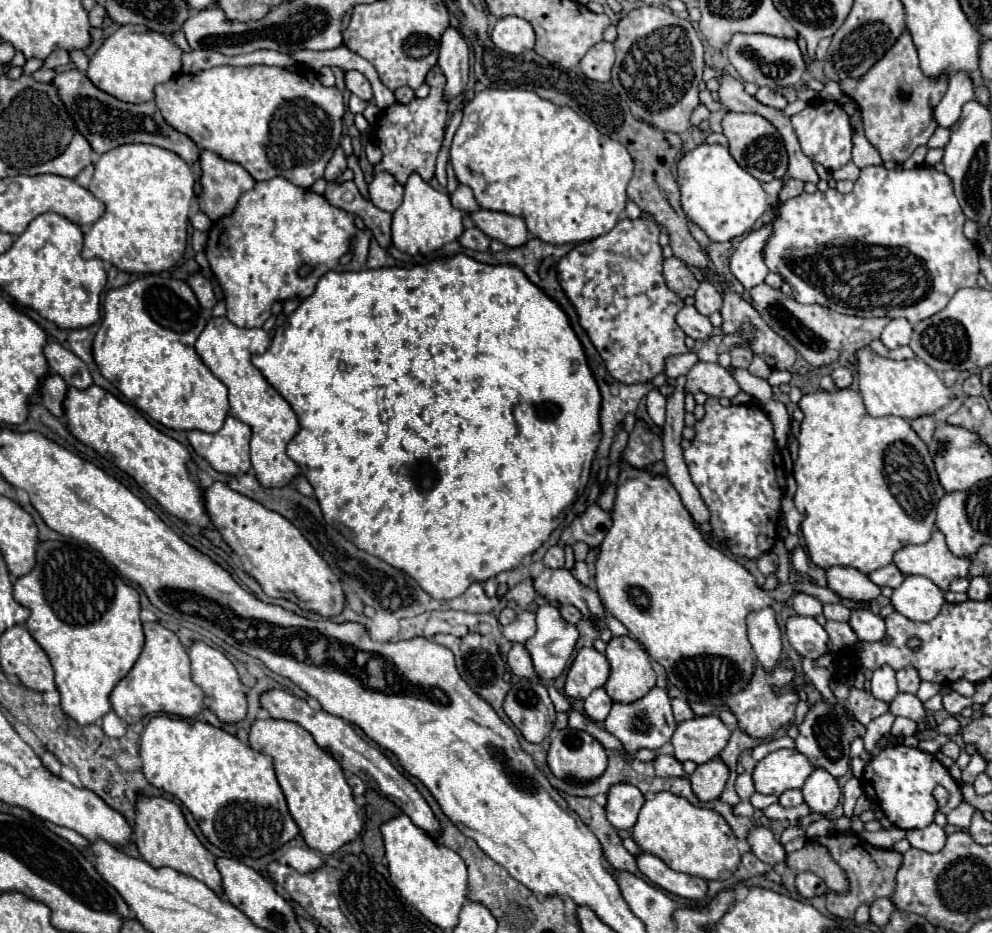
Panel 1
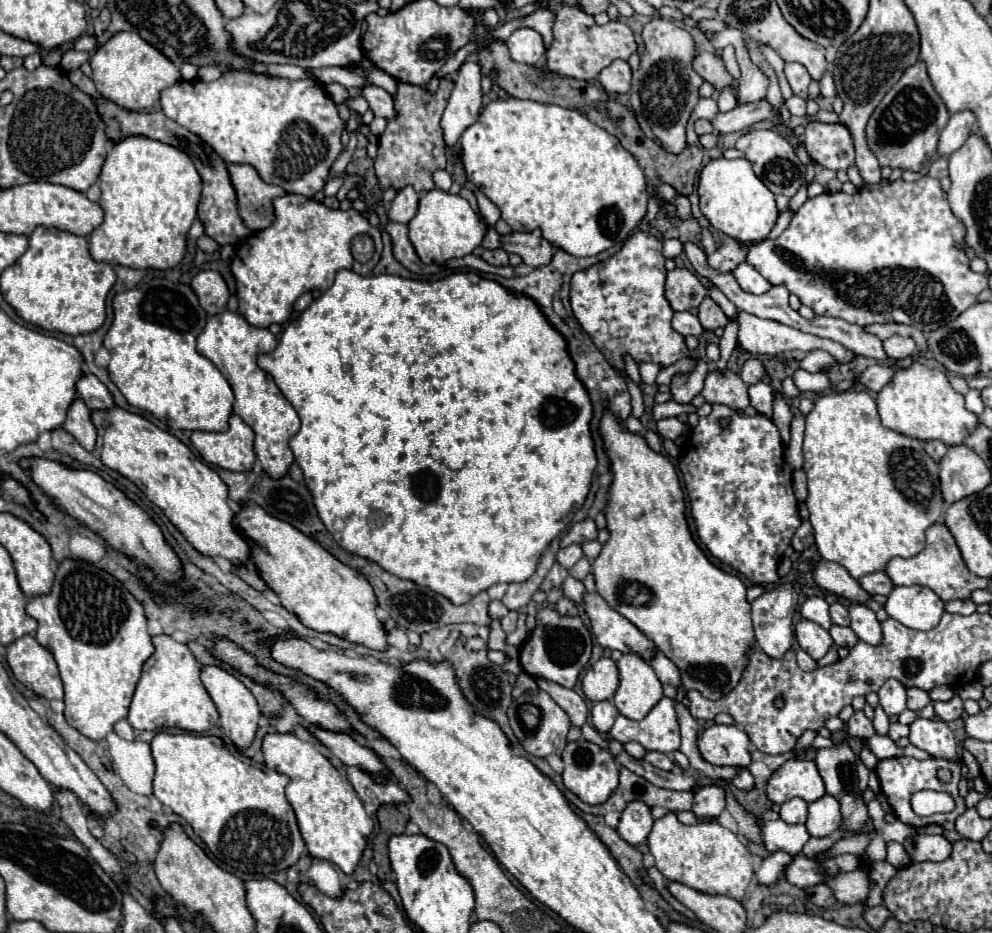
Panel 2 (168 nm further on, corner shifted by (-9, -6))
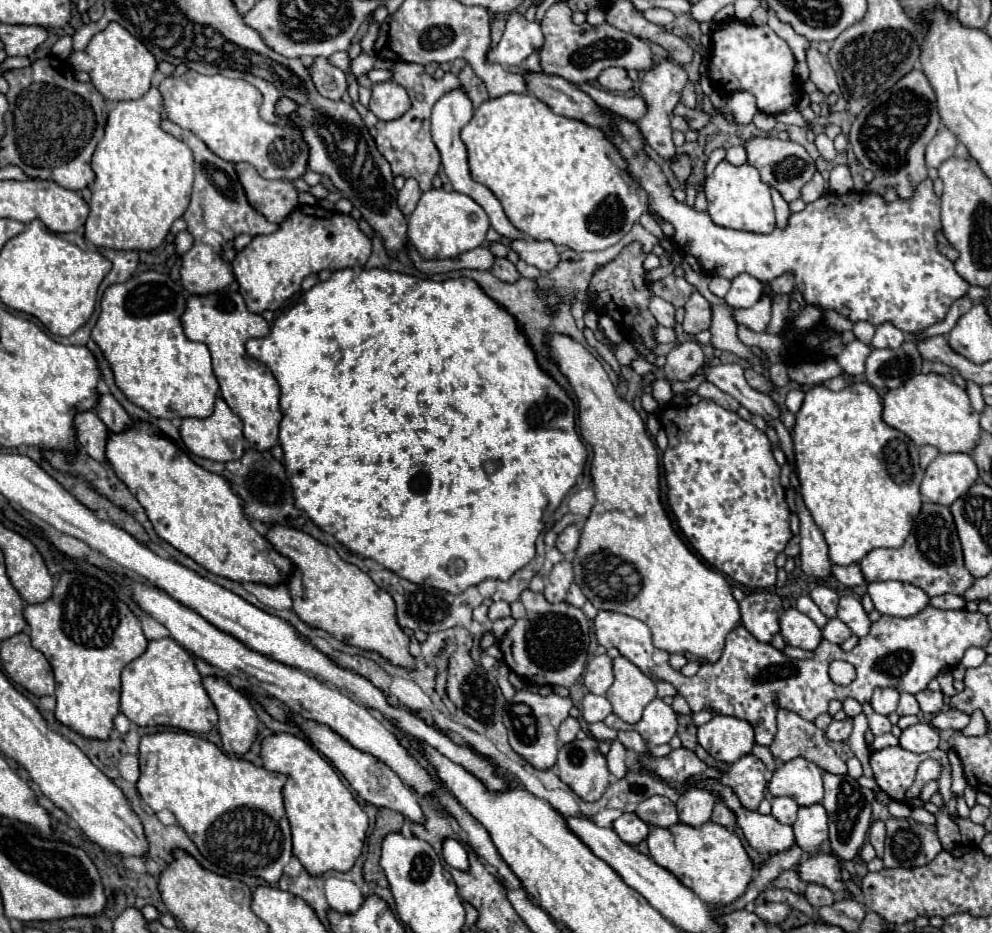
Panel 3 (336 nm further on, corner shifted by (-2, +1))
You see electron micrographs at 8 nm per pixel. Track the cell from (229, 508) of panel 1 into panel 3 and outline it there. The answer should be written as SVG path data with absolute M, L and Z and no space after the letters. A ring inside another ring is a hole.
M273 524L269 526L267 540L275 552L291 560L293 570L287 580L287 590L293 598L293 612L305 624L321 628L345 644L375 650L395 666L413 668L413 658L407 648L409 636L395 620L395 602L385 590L377 588L363 570L341 560L331 546L295 528Z

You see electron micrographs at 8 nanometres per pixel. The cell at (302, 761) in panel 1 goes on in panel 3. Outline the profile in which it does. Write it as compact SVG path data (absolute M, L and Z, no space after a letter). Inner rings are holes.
M271 734L261 742L263 768L281 772L289 780L283 786L285 812L293 832L293 854L307 872L319 876L327 870L347 872L363 850L369 818L333 766L303 738L293 734Z

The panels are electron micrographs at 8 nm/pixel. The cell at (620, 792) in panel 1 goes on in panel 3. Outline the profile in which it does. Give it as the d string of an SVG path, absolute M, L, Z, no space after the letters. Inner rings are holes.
M623 812L615 822L613 822L613 830L617 832L617 836L627 842L627 844L639 844L641 840L647 838L649 834L649 826L635 814L635 812Z

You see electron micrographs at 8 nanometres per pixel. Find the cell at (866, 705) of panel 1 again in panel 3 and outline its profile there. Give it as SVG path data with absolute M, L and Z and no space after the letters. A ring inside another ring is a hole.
M845 718L845 720L841 720L841 722L833 720L833 722L831 722L831 726L827 728L825 736L827 736L829 740L837 740L837 742L845 742L845 740L849 738L851 730L853 730L853 718Z

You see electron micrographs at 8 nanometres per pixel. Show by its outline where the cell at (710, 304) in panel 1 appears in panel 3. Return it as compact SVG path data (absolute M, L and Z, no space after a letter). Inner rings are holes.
M693 292L689 302L685 304L683 330L689 334L699 334L709 326L711 326L711 304L699 292Z

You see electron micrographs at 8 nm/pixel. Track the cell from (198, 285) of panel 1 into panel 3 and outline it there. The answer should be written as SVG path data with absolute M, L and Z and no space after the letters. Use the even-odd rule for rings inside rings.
M163 118L161 128L167 134L175 136L177 140L185 142L191 148L195 158L195 184L193 184L191 204L183 214L187 222L187 230L195 238L195 244L187 254L183 254L181 284L191 296L209 296L213 292L227 288L235 280L231 266L221 260L221 251L227 240L233 240L239 234L249 234L249 236L271 234L277 230L277 224L267 222L259 212L255 212L249 206L245 192L237 180L233 164L213 154L203 140L199 140L193 132L179 128L175 122Z

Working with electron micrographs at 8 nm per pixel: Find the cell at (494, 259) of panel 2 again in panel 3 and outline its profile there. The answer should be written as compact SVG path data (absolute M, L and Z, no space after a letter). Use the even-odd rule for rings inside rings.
M499 256L495 258L491 272L493 272L493 276L497 276L503 282L515 282L519 278L517 268L507 258L499 258Z

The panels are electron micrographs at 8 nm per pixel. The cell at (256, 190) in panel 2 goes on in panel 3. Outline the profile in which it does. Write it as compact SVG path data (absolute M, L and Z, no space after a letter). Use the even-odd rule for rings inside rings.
M237 162L235 170L249 204L269 222L279 224L291 210L295 210L297 190L291 182L261 178L247 162Z

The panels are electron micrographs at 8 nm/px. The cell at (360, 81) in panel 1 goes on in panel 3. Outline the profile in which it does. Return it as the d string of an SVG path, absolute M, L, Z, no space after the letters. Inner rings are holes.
M379 82L371 88L369 110L379 120L395 120L407 112L411 106L407 92L395 82Z

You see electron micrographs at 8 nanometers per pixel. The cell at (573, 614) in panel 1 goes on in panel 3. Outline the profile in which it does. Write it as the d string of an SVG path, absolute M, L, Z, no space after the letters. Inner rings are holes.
M559 562L553 566L547 584L545 584L545 598L547 602L565 602L565 594L573 582L573 564L571 562Z

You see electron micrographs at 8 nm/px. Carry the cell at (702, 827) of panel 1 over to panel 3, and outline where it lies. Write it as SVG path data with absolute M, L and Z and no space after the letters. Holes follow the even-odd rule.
M677 822L669 828L653 826L647 836L647 844L649 856L659 866L677 876L681 884L693 890L707 904L727 906L735 902L745 892L747 884L753 878L755 866L747 856L737 834L715 822L707 822L699 828L683 822Z

